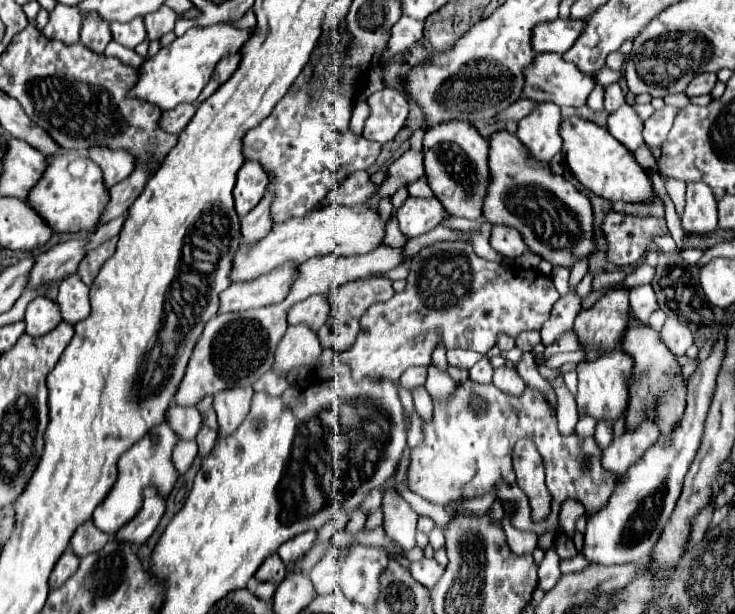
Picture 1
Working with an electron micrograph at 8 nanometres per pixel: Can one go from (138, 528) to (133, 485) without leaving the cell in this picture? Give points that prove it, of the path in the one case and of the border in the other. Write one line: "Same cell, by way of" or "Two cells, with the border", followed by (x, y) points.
Two cells, with the border (114, 538), (142, 509), (145, 489), (158, 489), (159, 495), (167, 497)

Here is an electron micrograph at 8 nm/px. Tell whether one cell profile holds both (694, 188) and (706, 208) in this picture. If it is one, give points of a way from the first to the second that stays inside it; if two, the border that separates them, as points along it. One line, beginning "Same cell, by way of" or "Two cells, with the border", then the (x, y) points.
Same cell, by way of (703, 196)

